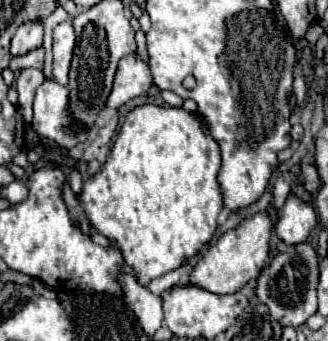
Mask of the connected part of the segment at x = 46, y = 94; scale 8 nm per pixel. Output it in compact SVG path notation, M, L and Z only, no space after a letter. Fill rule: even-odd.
M46 79L36 89L34 99L34 119L32 127L40 137L54 139L58 145L70 149L76 143L84 141L88 133L82 133L78 127L66 127L68 125L68 87L58 85L54 79Z

